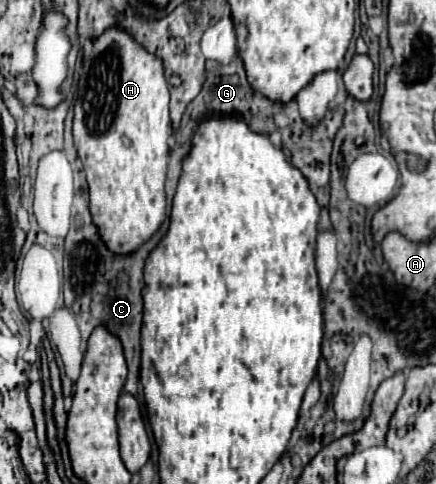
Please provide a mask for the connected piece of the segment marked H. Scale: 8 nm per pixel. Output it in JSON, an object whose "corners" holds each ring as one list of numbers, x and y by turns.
{"corners":[[118,26,108,28,100,38,94,40,90,56,86,58,84,66,82,66,82,80,78,84,78,100,74,106,74,148,78,152,78,158,82,160,84,172,86,172,86,180,88,180,88,188,90,188,90,214,92,214,92,222,98,228,98,234,102,238,102,242,108,246,110,252,122,256,122,254,132,254,134,250,138,250,144,242,148,242,158,228,162,226,164,218,166,218,166,194,164,194,164,180,166,180,166,168,168,168,168,136,170,136,170,112,168,112,168,102,170,102,170,92,168,92,168,84,164,78,164,66,162,62,148,54,138,42,134,42,132,36,128,36,126,32,122,32]]}

